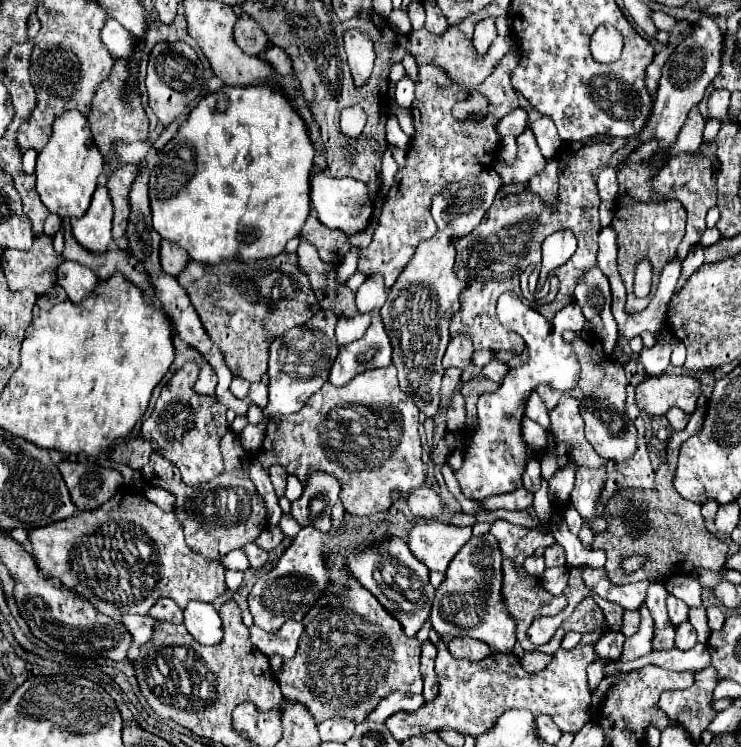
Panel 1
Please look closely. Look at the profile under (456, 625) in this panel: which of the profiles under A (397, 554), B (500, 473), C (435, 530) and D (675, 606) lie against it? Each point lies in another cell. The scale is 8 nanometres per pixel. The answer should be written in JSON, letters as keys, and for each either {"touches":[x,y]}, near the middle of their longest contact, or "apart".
{"A":{"touches":[432,603]},"B":"apart","C":{"touches":[457,553]},"D":"apart"}

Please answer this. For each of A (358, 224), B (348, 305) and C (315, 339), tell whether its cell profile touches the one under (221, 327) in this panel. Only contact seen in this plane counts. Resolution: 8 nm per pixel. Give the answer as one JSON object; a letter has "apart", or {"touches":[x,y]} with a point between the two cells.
{"A":"apart","B":{"touches":[309,279]},"C":{"touches":[283,334]}}

